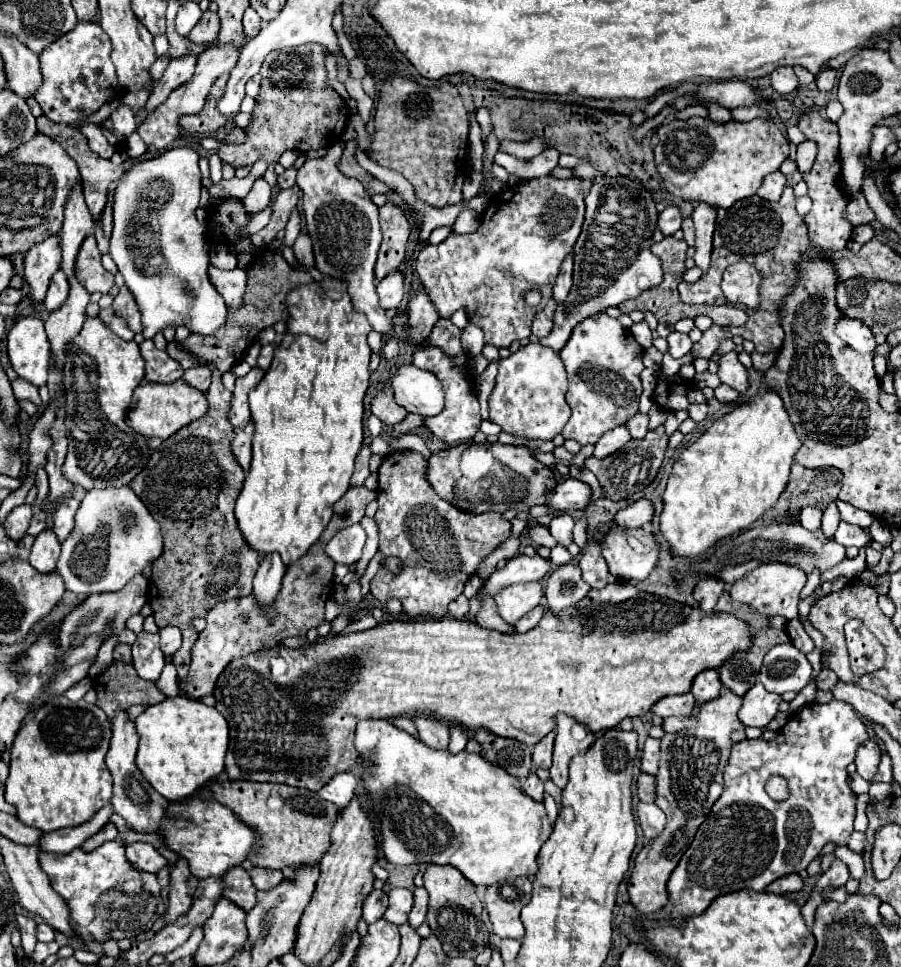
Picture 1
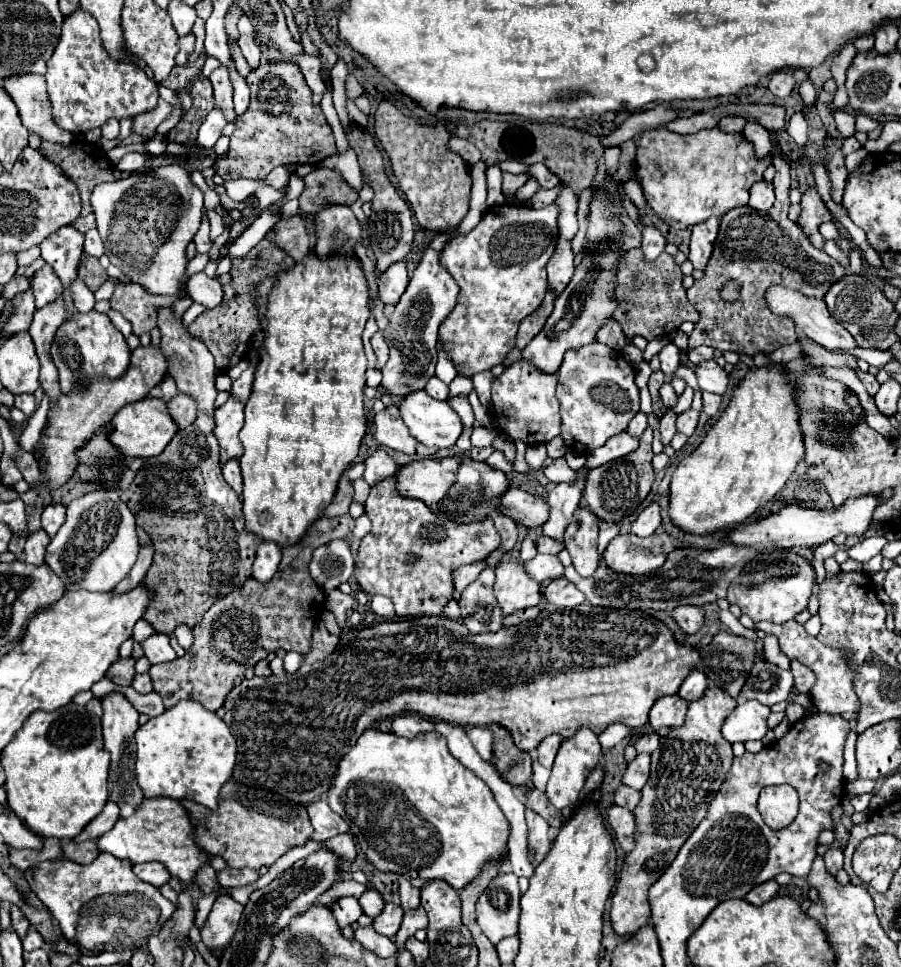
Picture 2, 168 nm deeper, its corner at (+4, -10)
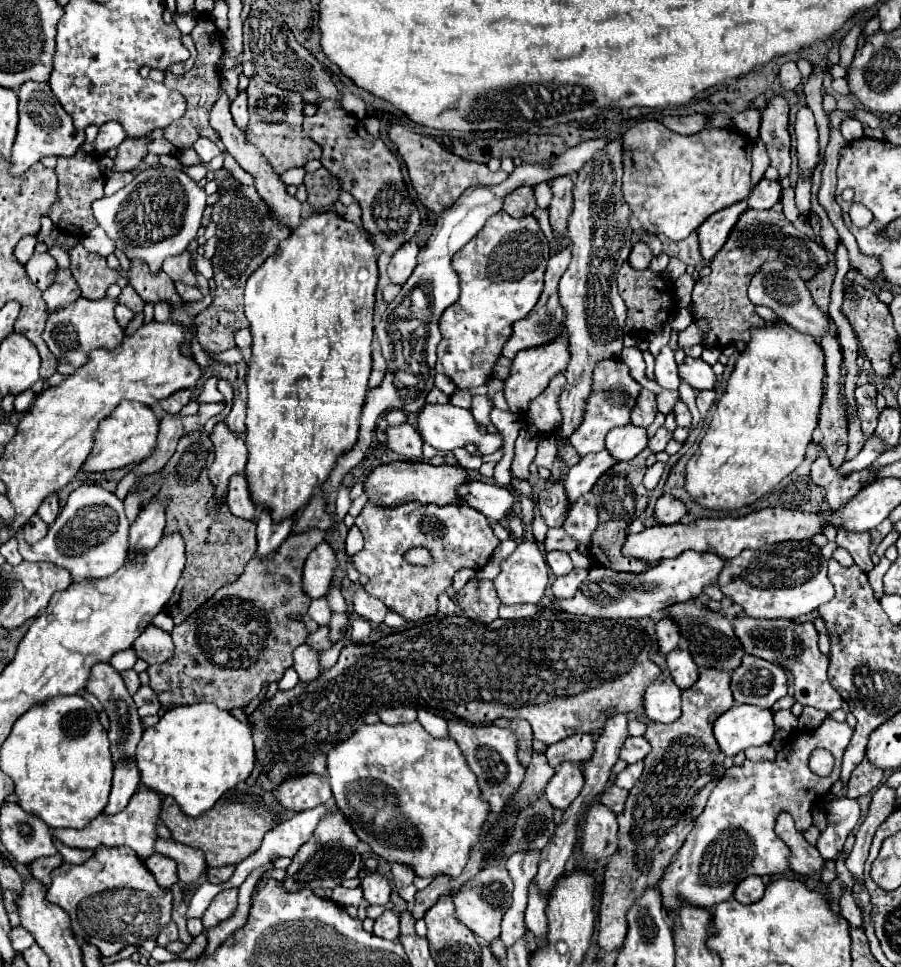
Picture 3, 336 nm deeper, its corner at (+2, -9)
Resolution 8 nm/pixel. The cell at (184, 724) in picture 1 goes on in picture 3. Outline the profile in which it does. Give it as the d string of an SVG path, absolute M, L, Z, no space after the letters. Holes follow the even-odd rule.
M209 702L167 710L157 726L143 732L137 746L141 782L161 796L173 796L181 810L191 816L201 816L211 810L225 790L251 774L253 766L255 758L249 726Z

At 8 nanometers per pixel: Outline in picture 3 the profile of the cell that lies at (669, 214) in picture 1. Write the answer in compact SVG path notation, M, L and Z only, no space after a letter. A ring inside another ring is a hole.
M637 242L637 244L633 246L631 254L629 254L631 266L633 266L633 268L639 268L639 270L645 270L645 268L649 266L651 258L653 258L653 252L651 252L651 248L649 248L645 242Z

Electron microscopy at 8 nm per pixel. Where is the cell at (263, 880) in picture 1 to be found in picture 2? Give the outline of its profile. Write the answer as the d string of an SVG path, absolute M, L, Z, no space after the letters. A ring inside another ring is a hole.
M225 867L225 869L217 871L217 879L219 879L221 887L243 887L243 885L253 883L257 877L259 877L257 871L247 871L247 869L231 871L231 867Z

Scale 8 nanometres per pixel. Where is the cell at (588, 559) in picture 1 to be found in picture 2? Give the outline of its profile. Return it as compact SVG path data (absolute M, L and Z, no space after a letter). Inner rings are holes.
M579 507L573 513L571 523L565 531L565 547L571 553L573 565L581 577L591 577L597 563L597 531L599 531L599 519L587 509Z

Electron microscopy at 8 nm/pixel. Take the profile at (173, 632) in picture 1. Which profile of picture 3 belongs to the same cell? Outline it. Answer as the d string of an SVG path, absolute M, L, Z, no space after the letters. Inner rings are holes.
M149 624L147 630L133 642L133 648L147 664L163 664L175 654L171 636L153 624Z

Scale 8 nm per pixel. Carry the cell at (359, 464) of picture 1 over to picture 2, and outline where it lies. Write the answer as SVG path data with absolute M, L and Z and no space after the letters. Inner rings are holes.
M343 477L343 479L339 479L339 487L337 487L333 503L327 505L327 511L323 511L321 517L339 517L339 515L345 515L349 511L351 499L353 499L353 485L349 485L347 479Z

